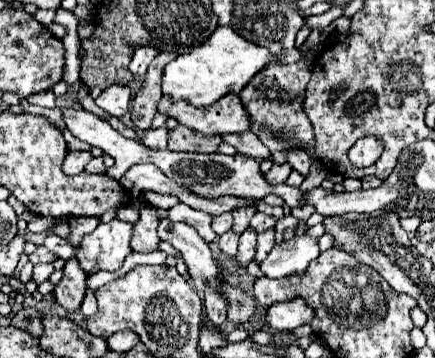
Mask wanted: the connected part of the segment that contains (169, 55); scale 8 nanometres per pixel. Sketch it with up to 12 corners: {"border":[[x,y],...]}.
{"border":[[160,52],[132,100],[132,122],[150,128],[158,110],[160,76],[174,52]]}

